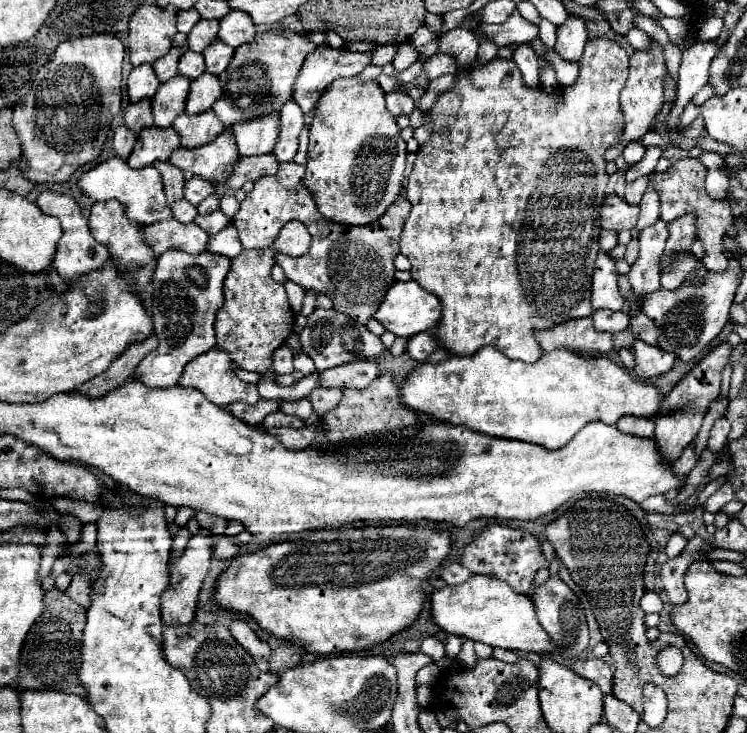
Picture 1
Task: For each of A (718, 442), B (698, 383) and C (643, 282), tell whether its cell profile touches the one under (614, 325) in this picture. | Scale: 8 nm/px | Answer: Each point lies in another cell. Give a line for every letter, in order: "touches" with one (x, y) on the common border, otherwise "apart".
A: apart
B: apart
C: apart

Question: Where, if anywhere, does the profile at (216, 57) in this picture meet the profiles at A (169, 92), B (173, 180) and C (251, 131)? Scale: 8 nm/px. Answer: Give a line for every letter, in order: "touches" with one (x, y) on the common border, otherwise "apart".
A: apart
B: apart
C: apart

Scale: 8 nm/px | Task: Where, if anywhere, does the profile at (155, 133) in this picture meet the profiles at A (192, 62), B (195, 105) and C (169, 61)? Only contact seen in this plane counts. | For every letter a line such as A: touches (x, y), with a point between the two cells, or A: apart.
A: apart
B: apart
C: apart

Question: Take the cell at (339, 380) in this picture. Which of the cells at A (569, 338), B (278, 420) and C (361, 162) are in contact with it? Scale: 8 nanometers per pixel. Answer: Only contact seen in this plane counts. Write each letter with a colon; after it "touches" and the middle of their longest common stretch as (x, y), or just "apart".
A: apart
B: apart
C: apart

